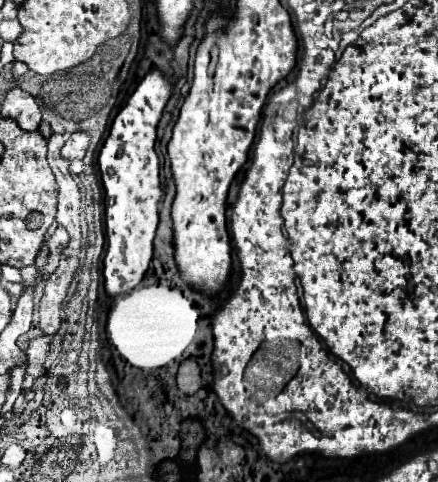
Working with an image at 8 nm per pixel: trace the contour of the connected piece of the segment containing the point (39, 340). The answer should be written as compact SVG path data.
M40 335L40 337L34 337L28 341L28 349L26 349L28 381L26 381L24 391L30 391L30 383L36 383L44 375L44 361L50 351L50 341L52 341L52 337L46 337L46 335Z

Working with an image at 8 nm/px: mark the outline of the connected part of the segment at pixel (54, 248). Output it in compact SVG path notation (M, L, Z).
M64 227L56 229L56 233L50 237L48 245L50 245L50 257L48 257L48 265L44 267L44 275L54 273L56 267L58 267L58 263L60 263L60 253L68 245L68 233L66 233L66 229Z

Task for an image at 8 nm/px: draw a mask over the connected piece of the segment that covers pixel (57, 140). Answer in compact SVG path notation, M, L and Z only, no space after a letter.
M54 133L54 135L50 137L50 141L48 141L48 159L62 159L62 157L60 157L60 149L62 149L64 143L66 143L64 137Z

